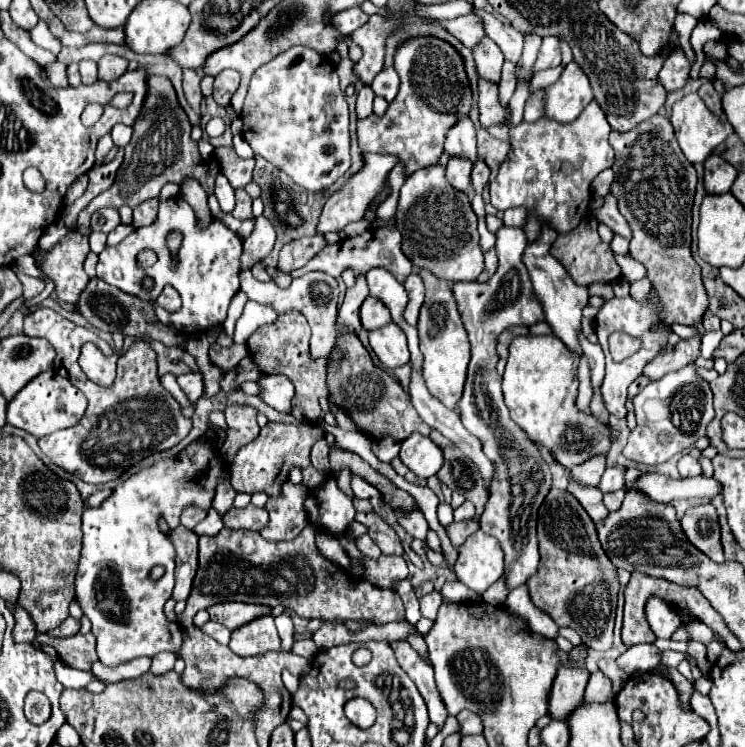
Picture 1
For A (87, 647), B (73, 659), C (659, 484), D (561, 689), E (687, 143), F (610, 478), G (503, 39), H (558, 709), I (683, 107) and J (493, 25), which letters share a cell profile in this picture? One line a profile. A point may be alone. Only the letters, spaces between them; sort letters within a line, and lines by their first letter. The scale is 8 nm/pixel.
A B
C
D H
E I
F
G J

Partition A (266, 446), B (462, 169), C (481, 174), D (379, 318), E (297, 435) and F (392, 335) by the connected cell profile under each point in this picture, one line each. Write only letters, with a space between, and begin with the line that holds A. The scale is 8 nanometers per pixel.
A E
B
C
D
F

